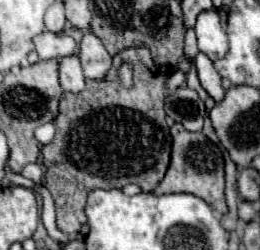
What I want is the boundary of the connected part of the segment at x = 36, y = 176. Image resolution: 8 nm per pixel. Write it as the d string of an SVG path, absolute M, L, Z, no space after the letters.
M27 164L27 166L21 170L21 174L23 174L25 178L33 180L33 182L41 182L41 178L43 178L43 168L41 168L39 164Z

